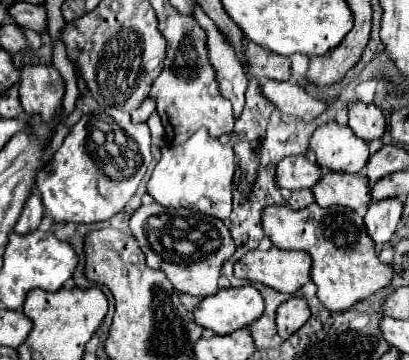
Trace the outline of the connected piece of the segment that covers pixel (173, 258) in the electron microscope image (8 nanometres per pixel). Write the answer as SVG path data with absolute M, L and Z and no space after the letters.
M150 203L140 205L132 213L130 229L146 255L148 267L164 271L176 291L196 297L214 295L218 291L222 263L234 253L234 241L224 221L190 209L166 209L160 203Z

